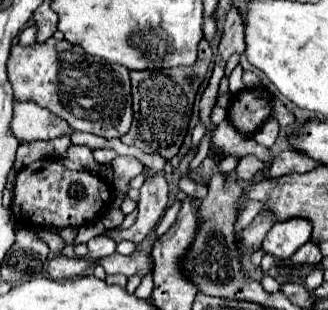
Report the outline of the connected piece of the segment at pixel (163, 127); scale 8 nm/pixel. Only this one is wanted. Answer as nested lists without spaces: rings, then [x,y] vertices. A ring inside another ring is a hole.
[[[200,40],[198,60],[192,66],[130,72],[132,98],[134,98],[134,122],[132,122],[130,132],[126,136],[122,136],[120,140],[124,144],[138,146],[142,152],[160,154],[166,162],[170,162],[178,154],[178,150],[188,134],[194,98],[196,98],[196,92],[198,92],[202,80],[206,78],[210,60],[212,60],[210,44],[208,44],[208,40]]]

